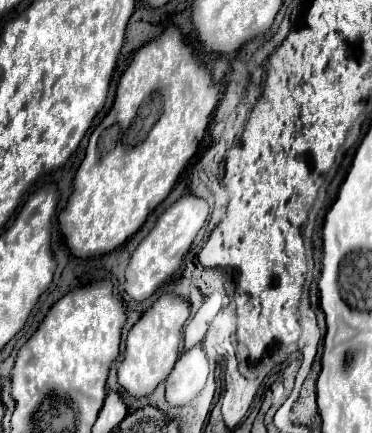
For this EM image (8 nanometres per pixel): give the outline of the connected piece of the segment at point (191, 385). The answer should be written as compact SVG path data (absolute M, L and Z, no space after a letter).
M202 346L186 350L166 378L166 400L170 406L184 406L200 394L208 376L208 360Z

